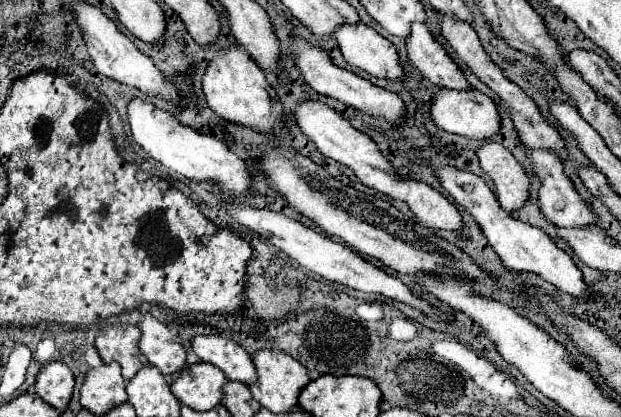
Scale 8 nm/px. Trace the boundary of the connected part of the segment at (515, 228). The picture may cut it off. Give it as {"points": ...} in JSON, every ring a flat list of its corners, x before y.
{"points":[[445,165,437,171,437,179,441,183,441,187,449,193,449,197,461,205,469,215,475,217,477,225,481,227,483,235,487,237,489,245,493,247,493,251,501,257,503,265,507,269,513,269,513,271,529,271,529,273,535,273,539,277,543,277,545,281,553,283,557,289,561,289,563,293,569,293,573,297,587,297,587,289,585,289,585,283,583,283,583,277,581,277,581,271,577,269,577,265,573,263,573,259,561,251,547,233,543,233,541,229,537,227,531,227,523,221,515,221,509,213,505,213,493,191,489,189,489,185,469,173,469,171,459,171,451,165]]}

